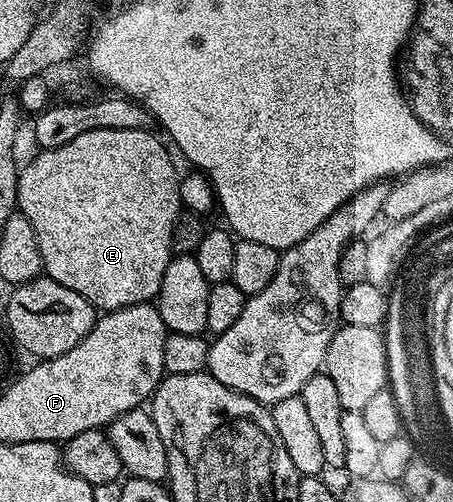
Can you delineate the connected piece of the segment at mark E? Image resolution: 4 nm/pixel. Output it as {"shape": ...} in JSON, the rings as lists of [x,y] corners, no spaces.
{"shape":[[[149,130],[83,132],[62,147],[37,152],[26,166],[24,163],[20,167],[17,176],[17,210],[35,228],[44,273],[63,288],[79,292],[83,300],[101,312],[152,303],[163,284],[163,272],[167,272],[167,264],[174,257],[171,228],[183,210],[179,173],[173,167],[170,147],[155,134]]]}

